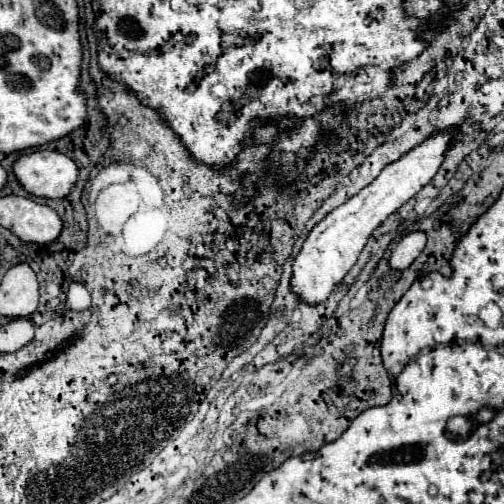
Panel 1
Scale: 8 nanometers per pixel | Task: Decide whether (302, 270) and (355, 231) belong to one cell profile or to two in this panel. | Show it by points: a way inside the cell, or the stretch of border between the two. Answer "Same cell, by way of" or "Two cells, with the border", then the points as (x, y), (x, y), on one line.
Same cell, by way of (329, 251)

